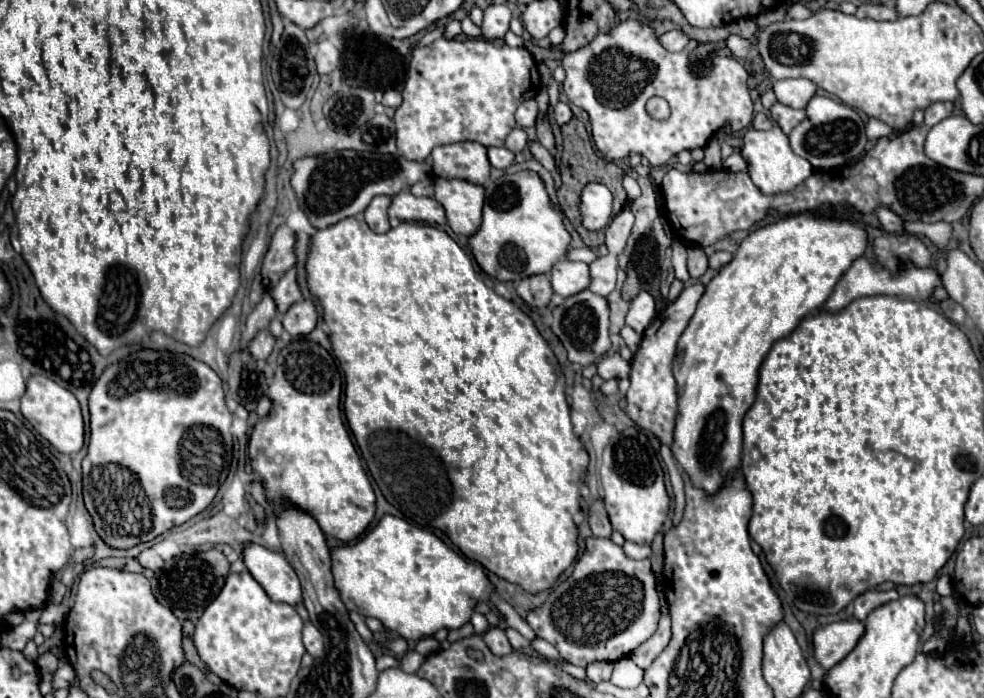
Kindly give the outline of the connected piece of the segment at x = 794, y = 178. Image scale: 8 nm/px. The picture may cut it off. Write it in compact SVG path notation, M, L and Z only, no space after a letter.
M775 124L771 130L759 132L749 128L743 136L743 148L741 148L741 156L747 162L747 172L753 180L753 184L763 192L763 194L781 194L781 192L791 192L795 190L801 182L805 182L811 174L813 174L813 166L797 156L791 146L789 146L789 138L783 134L783 130L779 130L779 126Z

